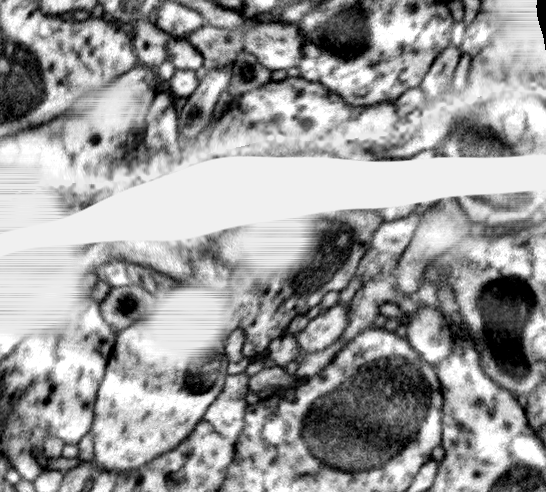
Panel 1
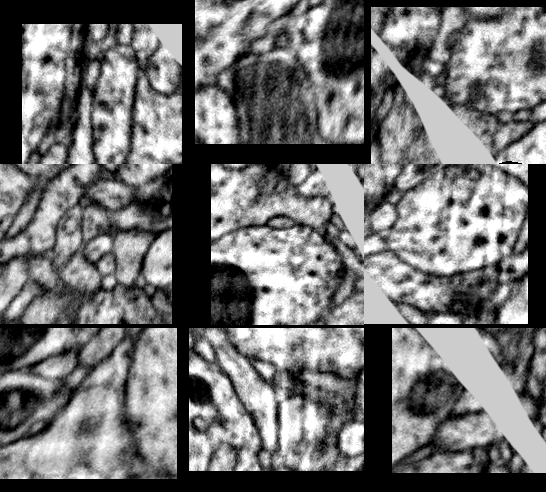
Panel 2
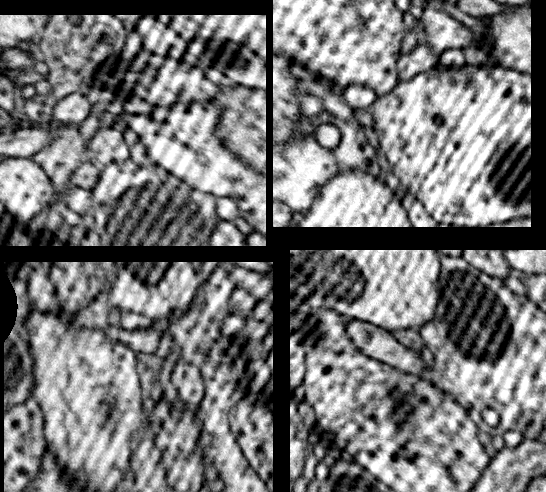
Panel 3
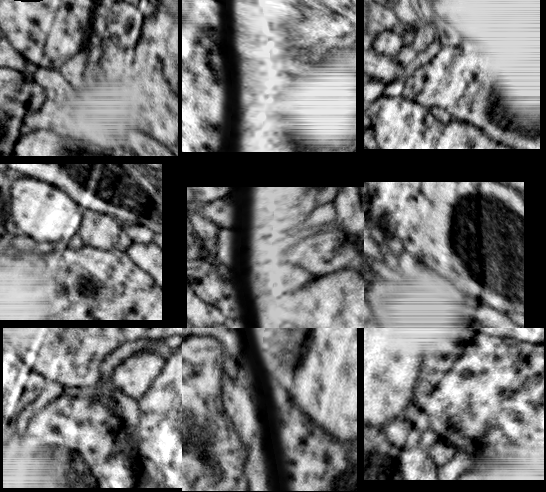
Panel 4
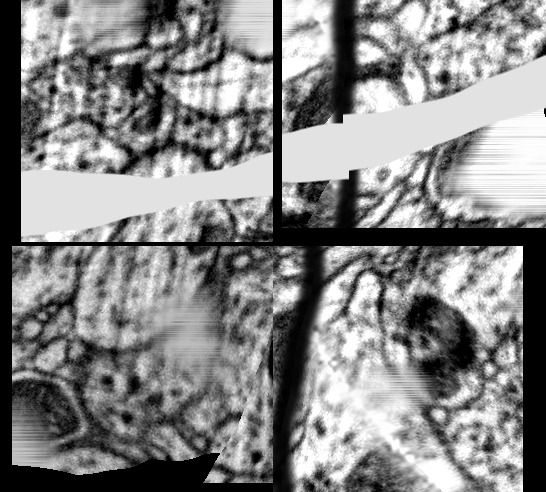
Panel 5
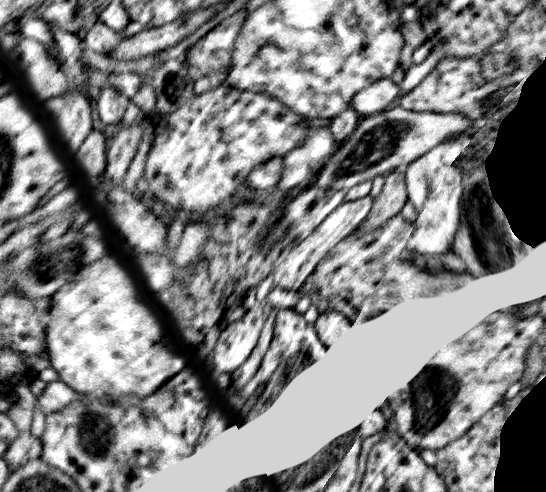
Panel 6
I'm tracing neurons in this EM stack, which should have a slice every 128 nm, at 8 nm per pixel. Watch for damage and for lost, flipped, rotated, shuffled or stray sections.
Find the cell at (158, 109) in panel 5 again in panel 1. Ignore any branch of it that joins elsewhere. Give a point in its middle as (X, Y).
(124, 305)

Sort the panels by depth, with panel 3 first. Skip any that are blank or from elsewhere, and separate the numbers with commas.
3, 2, 4, 6, 1, 5

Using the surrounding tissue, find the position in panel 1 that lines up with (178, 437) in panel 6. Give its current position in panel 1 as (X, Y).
(207, 467)

